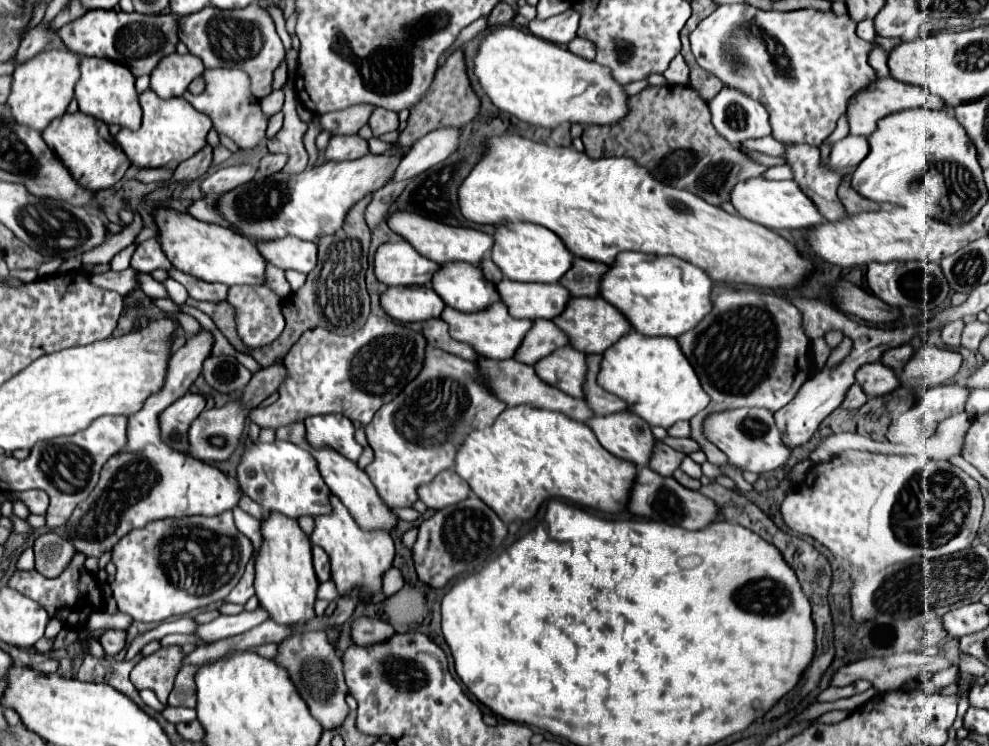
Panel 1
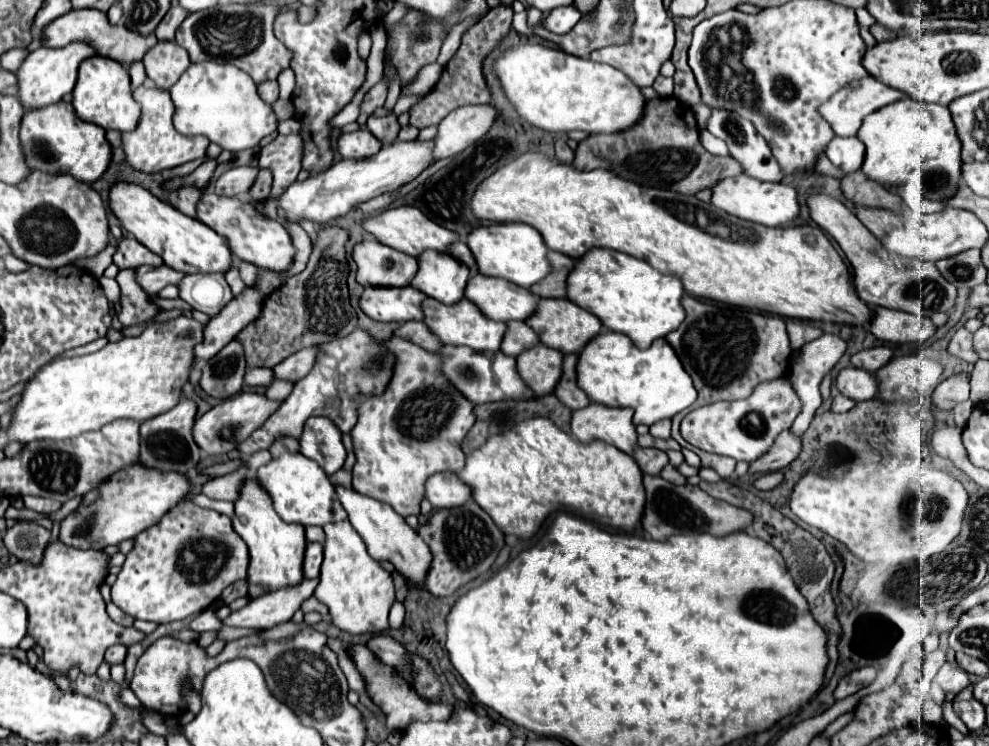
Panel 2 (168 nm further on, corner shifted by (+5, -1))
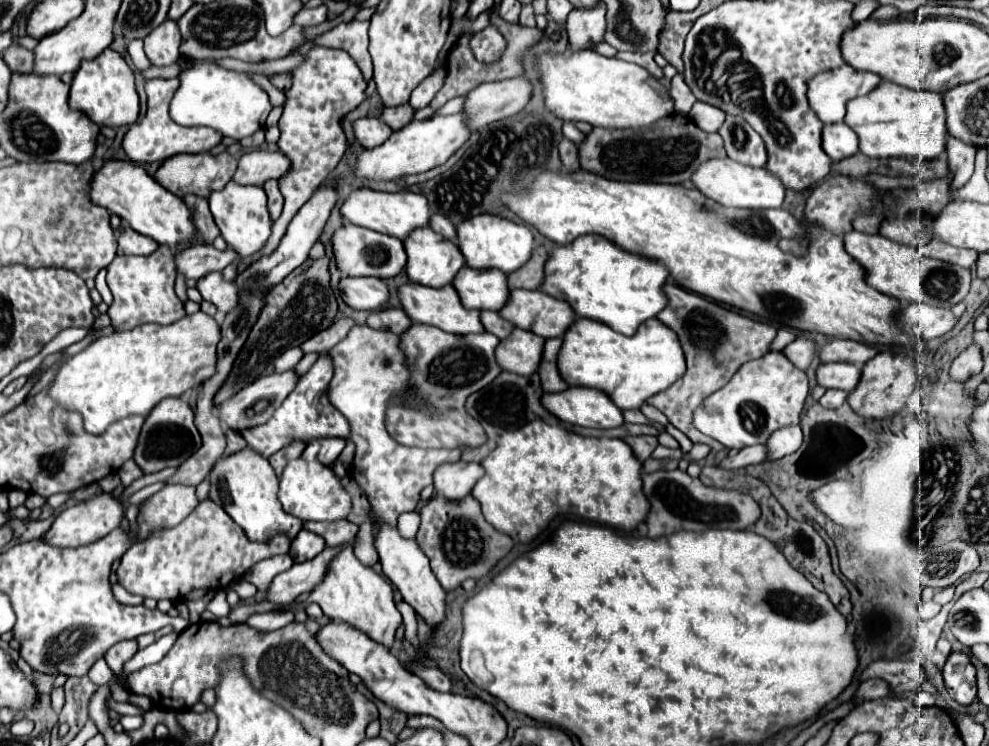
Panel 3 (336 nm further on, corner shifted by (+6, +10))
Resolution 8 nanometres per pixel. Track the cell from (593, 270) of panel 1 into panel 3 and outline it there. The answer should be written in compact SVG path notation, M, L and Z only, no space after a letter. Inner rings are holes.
M537 246L533 250L533 256L529 258L529 264L525 264L525 268L519 268L517 272L509 274L509 288L527 288L527 290L535 290L541 286L543 280L543 266L547 260L547 248L545 246Z

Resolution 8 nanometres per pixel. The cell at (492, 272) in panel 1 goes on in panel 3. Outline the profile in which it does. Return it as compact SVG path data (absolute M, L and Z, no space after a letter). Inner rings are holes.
M431 214L431 220L429 220L429 226L435 230L435 232L439 232L439 234L443 234L445 238L449 238L449 240L455 240L455 226L445 218L445 216L441 216L441 214Z

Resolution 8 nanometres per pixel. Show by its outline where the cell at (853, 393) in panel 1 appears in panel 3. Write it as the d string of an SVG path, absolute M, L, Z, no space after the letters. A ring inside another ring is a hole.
M827 390L821 398L819 398L819 404L825 406L825 408L839 408L847 398L847 392L843 390Z

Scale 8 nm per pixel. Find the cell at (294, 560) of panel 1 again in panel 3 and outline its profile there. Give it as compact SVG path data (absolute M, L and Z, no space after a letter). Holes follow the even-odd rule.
M243 448L235 454L219 458L213 464L207 478L211 482L209 500L215 502L215 498L219 498L223 510L233 518L235 524L243 528L249 540L267 542L277 532L287 532L289 538L295 538L297 532L301 530L301 520L297 520L295 516L287 514L281 508L281 502L277 498L279 478L275 476L267 458L261 458L259 452L253 452L251 448Z

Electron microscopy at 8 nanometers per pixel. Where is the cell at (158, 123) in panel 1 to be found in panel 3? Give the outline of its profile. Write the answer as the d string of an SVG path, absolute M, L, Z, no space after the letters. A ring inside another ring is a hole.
M155 78L155 80L147 80L145 84L145 92L147 92L147 114L143 120L135 122L125 138L123 138L123 150L129 156L129 160L139 162L139 164L147 164L147 162L163 162L175 154L199 154L199 152L209 152L211 148L215 148L223 136L221 132L215 132L211 128L185 128L179 126L177 122L171 120L169 116L169 102L173 98L173 94L179 88L179 80L177 78Z

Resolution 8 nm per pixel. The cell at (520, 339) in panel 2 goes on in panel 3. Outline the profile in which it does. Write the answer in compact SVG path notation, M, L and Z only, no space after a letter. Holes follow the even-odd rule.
M481 312L481 324L485 324L485 332L495 334L497 338L507 338L509 332L513 330L513 326L509 322L505 322L503 318L499 318L497 312Z

